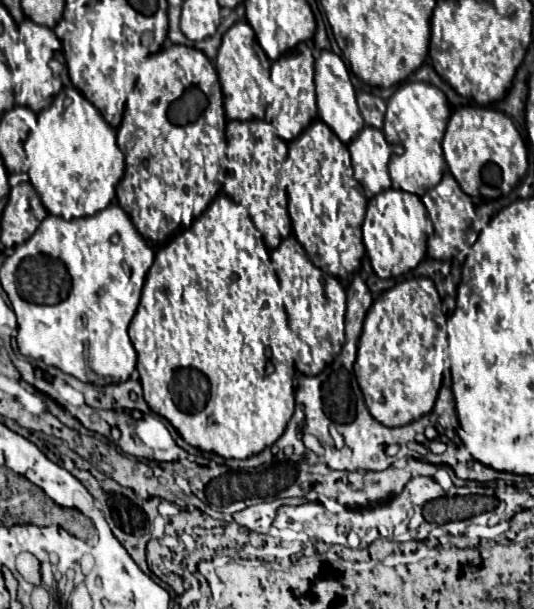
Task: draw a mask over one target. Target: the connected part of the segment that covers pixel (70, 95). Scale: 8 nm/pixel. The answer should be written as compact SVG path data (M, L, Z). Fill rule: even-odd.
M73 88L59 92L53 104L39 112L37 124L29 150L29 178L47 212L73 220L105 210L115 198L115 188L125 172L115 130L103 120L99 110Z

